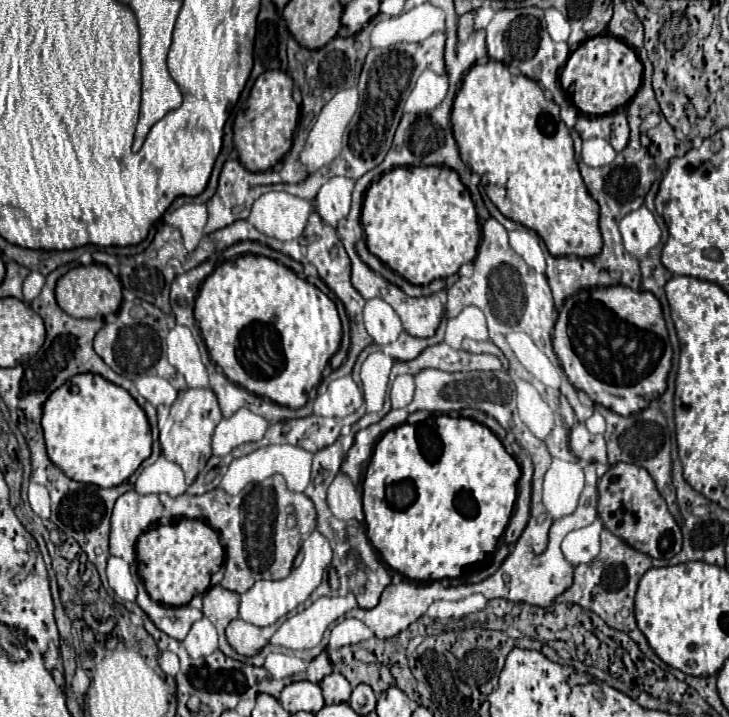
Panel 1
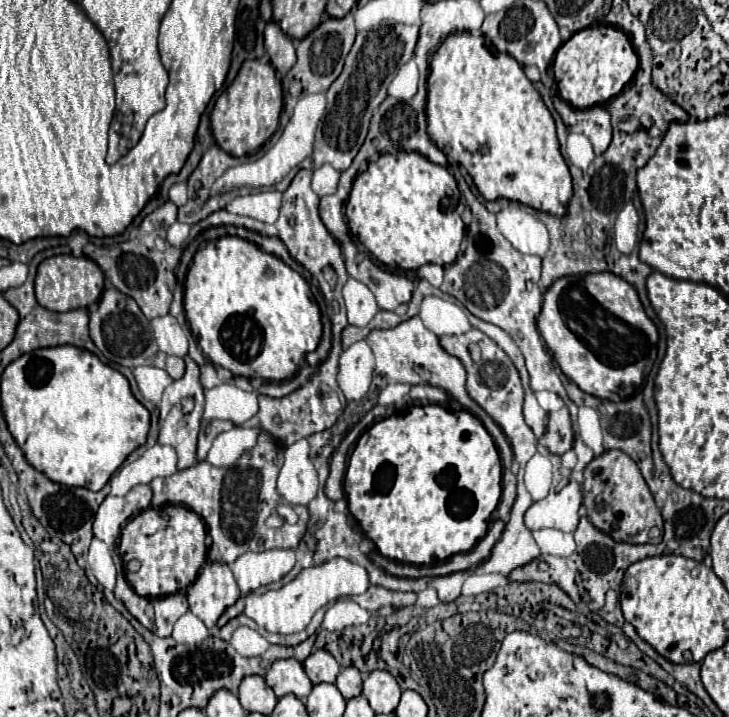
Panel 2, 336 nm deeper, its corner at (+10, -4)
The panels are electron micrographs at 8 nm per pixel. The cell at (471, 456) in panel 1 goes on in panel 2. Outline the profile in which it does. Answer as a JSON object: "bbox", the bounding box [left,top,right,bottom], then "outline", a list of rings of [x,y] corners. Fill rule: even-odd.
{"bbox":[344,404,502,566],"outline":[[[426,404],[410,408],[408,414],[384,418],[360,436],[348,460],[344,490],[350,514],[382,556],[430,566],[458,552],[468,552],[486,534],[490,516],[500,500],[500,478],[502,466],[498,450],[480,420],[468,410],[452,412],[440,404]],[[378,472],[394,472],[394,480],[388,482],[390,492],[386,486],[374,488],[374,474]]]}

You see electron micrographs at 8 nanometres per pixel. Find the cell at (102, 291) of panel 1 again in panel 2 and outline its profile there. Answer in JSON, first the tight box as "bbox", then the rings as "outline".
{"bbox":[36,254,104,312],"outline":[[[70,254],[52,256],[42,260],[36,272],[36,300],[40,306],[54,312],[88,308],[90,304],[98,302],[102,290],[104,290],[104,274],[100,272],[100,266],[86,256],[78,258]]]}

